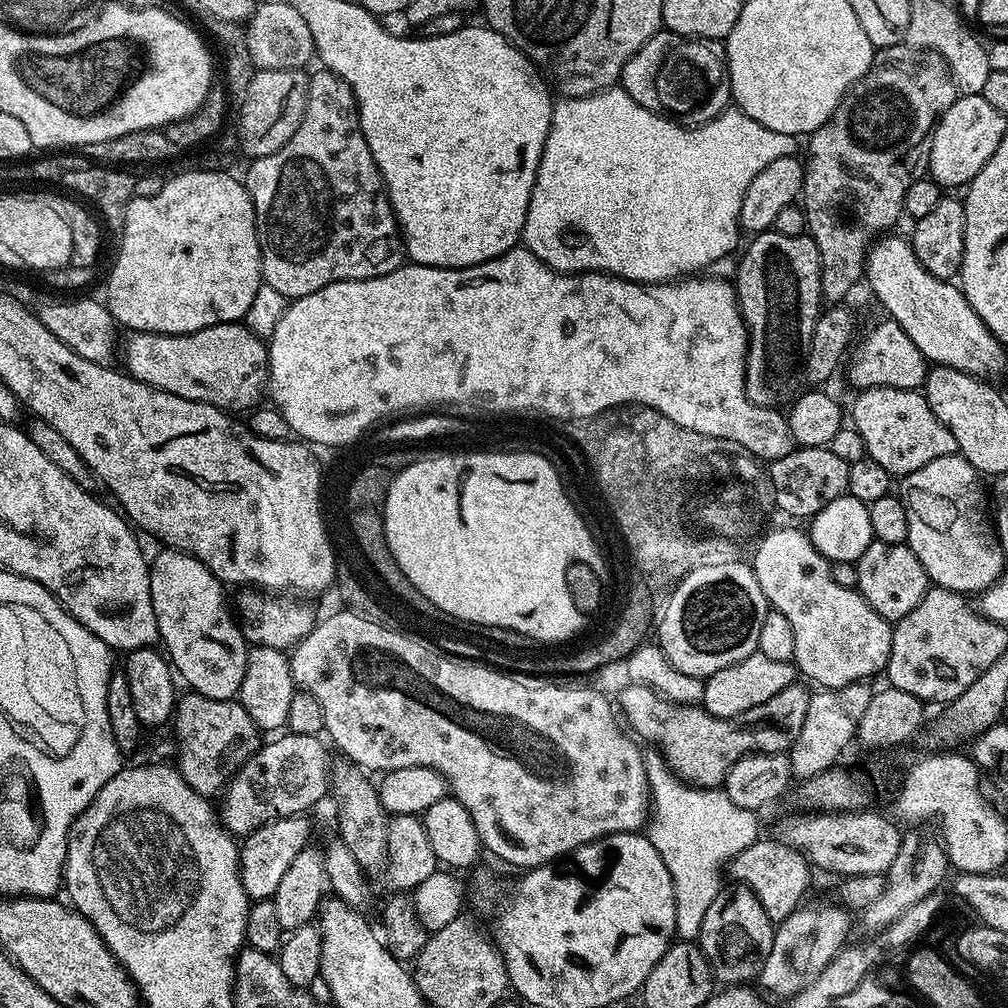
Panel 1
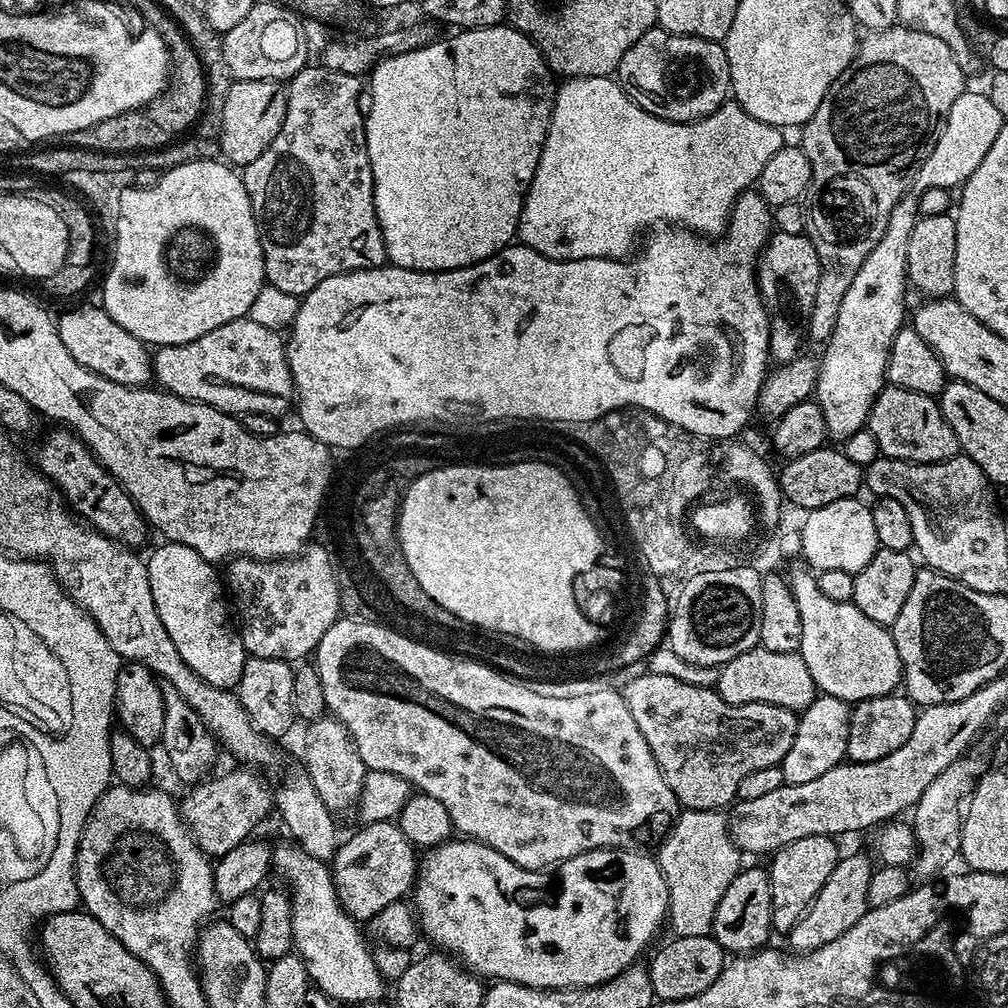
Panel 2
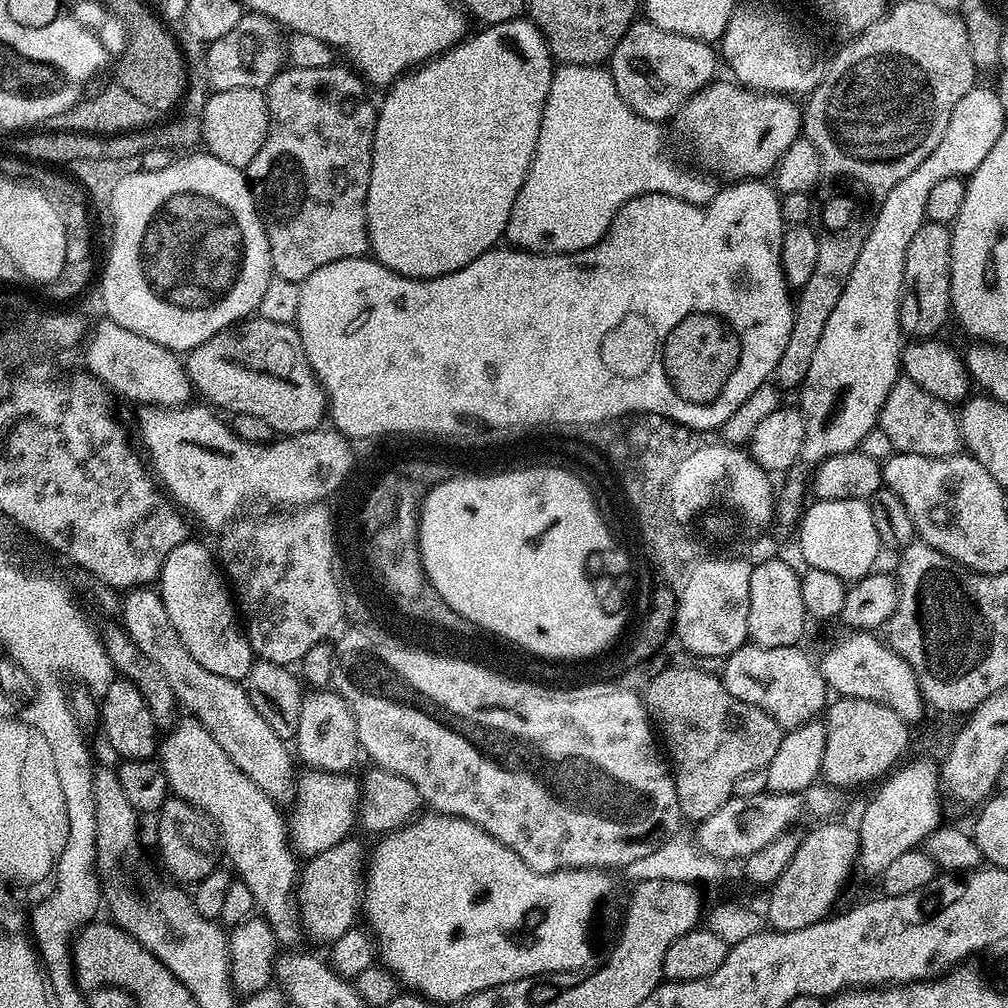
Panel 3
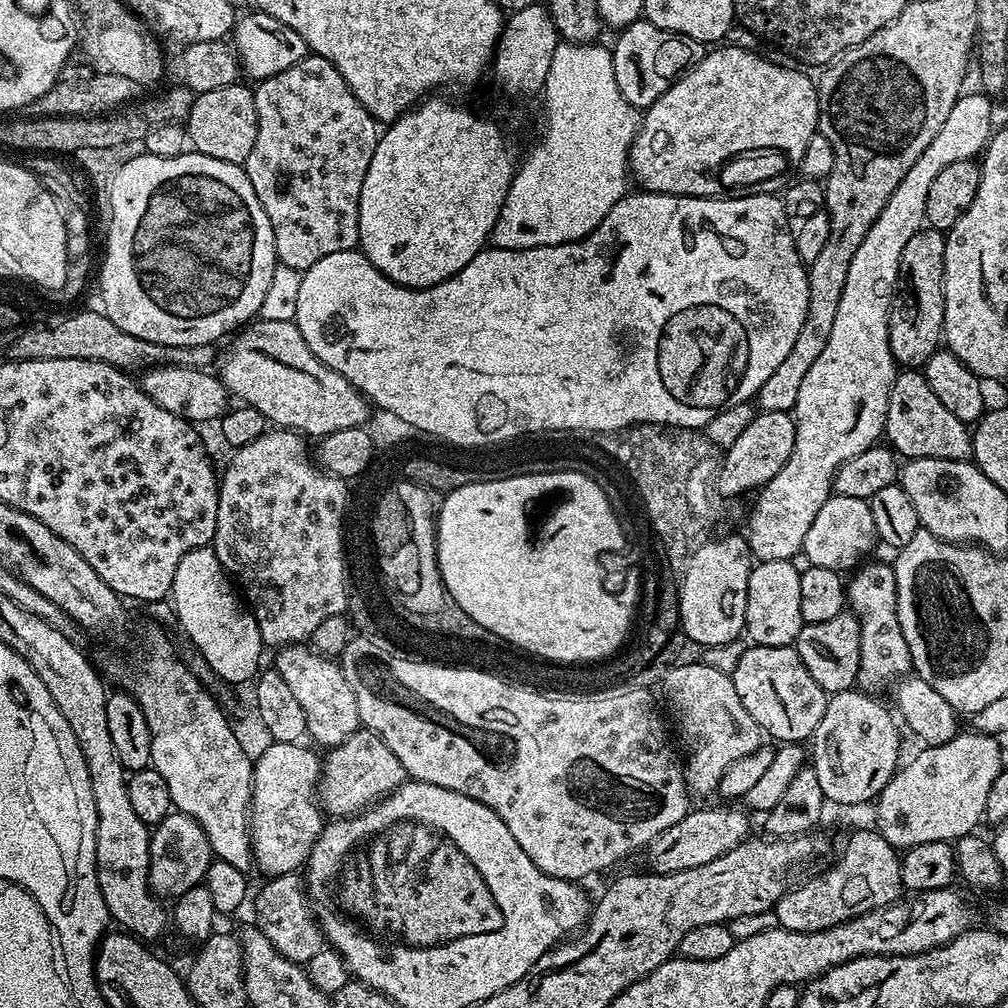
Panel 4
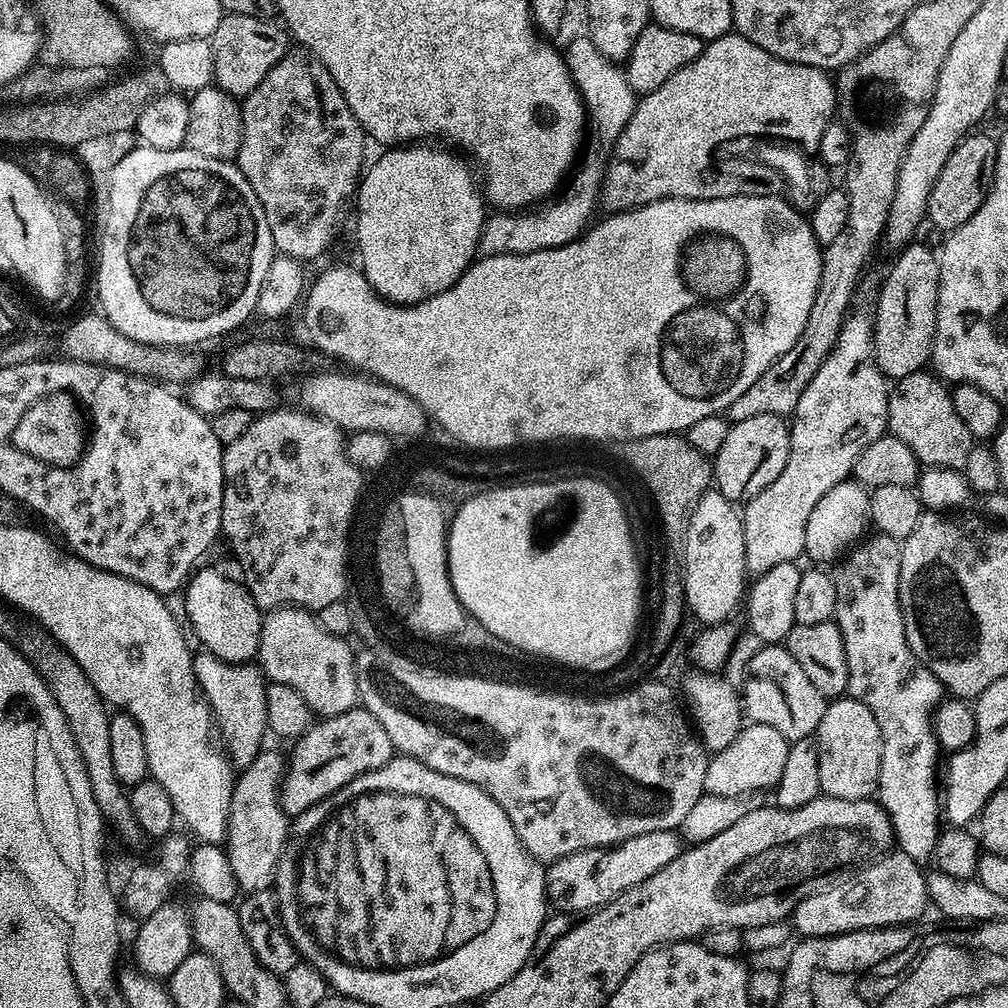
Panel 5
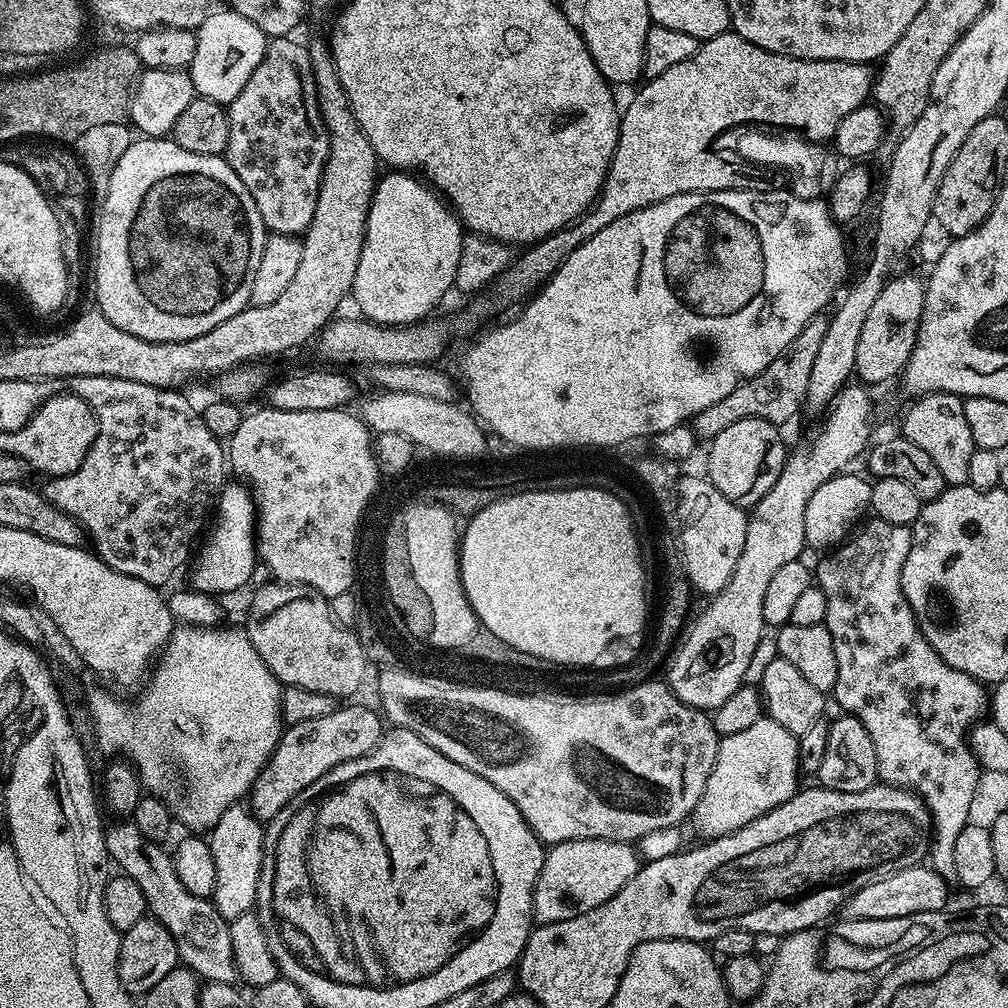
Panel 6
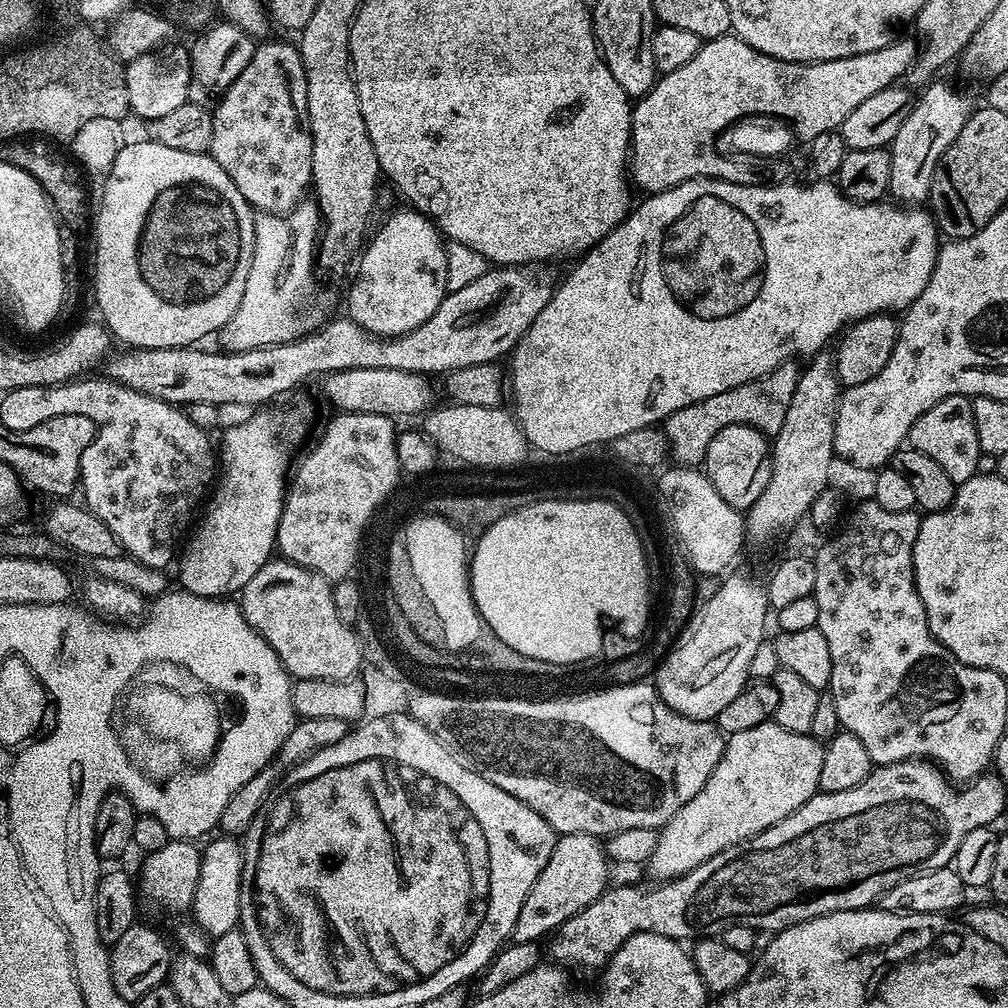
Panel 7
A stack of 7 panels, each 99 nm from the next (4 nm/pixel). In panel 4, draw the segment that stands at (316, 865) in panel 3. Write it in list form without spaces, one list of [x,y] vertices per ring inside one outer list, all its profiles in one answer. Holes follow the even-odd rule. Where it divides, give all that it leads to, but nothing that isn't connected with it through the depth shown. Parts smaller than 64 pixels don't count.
[[[287,872],[263,881],[265,884],[261,886],[260,893],[256,896],[256,920],[254,920],[254,924],[270,940],[270,946],[274,946],[274,950],[278,950],[278,954],[282,954],[282,958],[290,958],[290,962],[304,966],[307,965],[310,958],[314,958],[314,954],[318,954],[318,950],[325,948],[326,941],[310,907],[305,889],[302,887],[301,877],[300,880],[298,877],[296,872]]]

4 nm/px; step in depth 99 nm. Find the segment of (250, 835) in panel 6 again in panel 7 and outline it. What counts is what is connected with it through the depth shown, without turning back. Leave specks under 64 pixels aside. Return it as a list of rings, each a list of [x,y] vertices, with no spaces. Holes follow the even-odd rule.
[[[227,834],[217,835],[217,840],[209,839],[208,845],[203,845],[201,854],[200,854],[200,873],[198,874],[198,890],[194,890],[194,902],[192,903],[190,909],[191,919],[201,928],[204,932],[208,933],[209,937],[215,938],[226,934],[227,932],[237,931],[239,922],[240,922],[240,897],[242,895],[242,866],[244,865],[244,849],[242,847],[241,841],[239,839],[233,838]]]

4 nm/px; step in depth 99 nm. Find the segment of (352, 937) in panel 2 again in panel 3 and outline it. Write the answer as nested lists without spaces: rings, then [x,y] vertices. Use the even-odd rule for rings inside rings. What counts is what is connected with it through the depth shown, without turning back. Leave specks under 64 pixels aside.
[[[195,718],[187,719],[177,719],[165,735],[169,736],[158,744],[158,763],[166,774],[171,795],[205,812],[215,824],[223,855],[232,863],[231,871],[250,886],[256,908],[265,912],[261,913],[272,927],[277,945],[299,945],[296,943],[302,940],[302,929],[294,895],[298,887],[298,857],[292,851],[285,817],[280,817],[277,801],[258,790],[258,786],[230,762],[230,754],[210,738],[206,726]]]

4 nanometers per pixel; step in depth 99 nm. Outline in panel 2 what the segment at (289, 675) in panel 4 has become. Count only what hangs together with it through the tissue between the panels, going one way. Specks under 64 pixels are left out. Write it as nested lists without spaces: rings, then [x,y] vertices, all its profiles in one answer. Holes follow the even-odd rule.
[[[325,714],[305,728],[308,729],[304,732],[303,771],[307,772],[310,782],[314,782],[314,790],[318,790],[318,798],[322,798],[324,805],[334,814],[340,814],[359,801],[366,771],[362,758],[346,726],[335,716]]]

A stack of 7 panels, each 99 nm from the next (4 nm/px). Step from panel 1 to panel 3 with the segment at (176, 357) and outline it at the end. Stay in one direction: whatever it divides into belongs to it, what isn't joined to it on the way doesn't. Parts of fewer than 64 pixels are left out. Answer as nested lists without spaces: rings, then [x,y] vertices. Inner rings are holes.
[[[259,318],[242,320],[191,349],[186,367],[193,389],[199,395],[201,392],[209,405],[225,408],[228,414],[255,414],[270,422],[273,433],[315,432],[325,423],[324,388],[312,372],[293,325]]]

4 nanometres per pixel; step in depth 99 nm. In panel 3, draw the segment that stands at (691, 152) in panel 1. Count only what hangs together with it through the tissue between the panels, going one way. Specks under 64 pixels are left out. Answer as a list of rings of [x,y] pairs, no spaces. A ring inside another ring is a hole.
[[[560,64],[553,71],[550,82],[550,94],[546,98],[546,106],[542,110],[542,122],[540,123],[540,141],[536,143],[536,153],[532,156],[532,165],[526,174],[526,182],[522,182],[522,190],[518,190],[518,198],[514,202],[514,210],[510,210],[510,218],[506,222],[504,236],[509,245],[515,246],[525,252],[577,252],[594,246],[606,234],[614,214],[626,202],[630,202],[635,196],[645,196],[651,192],[661,192],[667,196],[677,196],[691,204],[706,205],[715,198],[718,191],[718,184],[715,184],[713,177],[708,174],[695,176],[688,168],[683,168],[674,157],[668,153],[668,144],[664,141],[664,132],[659,123],[655,120],[647,120],[626,106],[624,99],[618,94],[618,90],[612,81],[611,71],[604,66],[593,66],[591,64]]]

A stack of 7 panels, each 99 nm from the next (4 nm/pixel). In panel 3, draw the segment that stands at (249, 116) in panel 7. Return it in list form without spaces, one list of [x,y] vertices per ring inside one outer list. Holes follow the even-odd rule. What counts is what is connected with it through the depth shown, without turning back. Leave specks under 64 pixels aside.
[[[322,66],[318,70],[309,68],[285,67],[268,83],[266,95],[268,97],[268,133],[266,142],[262,142],[262,150],[254,154],[254,162],[246,169],[248,187],[252,190],[252,196],[256,200],[256,211],[260,214],[260,221],[264,223],[266,238],[270,246],[270,258],[272,259],[273,273],[290,282],[300,284],[314,270],[326,266],[330,262],[338,262],[342,258],[354,258],[365,255],[368,247],[368,219],[366,218],[366,194],[370,186],[370,170],[372,169],[372,147],[374,146],[374,130],[376,129],[377,105],[372,104],[368,97],[369,89],[365,81],[351,67]]]

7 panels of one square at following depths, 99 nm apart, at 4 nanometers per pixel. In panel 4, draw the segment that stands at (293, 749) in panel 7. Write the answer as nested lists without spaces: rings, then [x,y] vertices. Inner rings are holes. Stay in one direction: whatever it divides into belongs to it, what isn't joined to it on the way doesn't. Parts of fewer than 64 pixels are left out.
[[[358,730],[350,734],[346,742],[327,749],[326,755],[320,769],[318,800],[327,811],[329,808],[333,812],[333,817],[347,818],[359,813],[405,783],[406,773],[402,762],[394,758],[386,742],[382,742],[382,738],[373,732]]]

